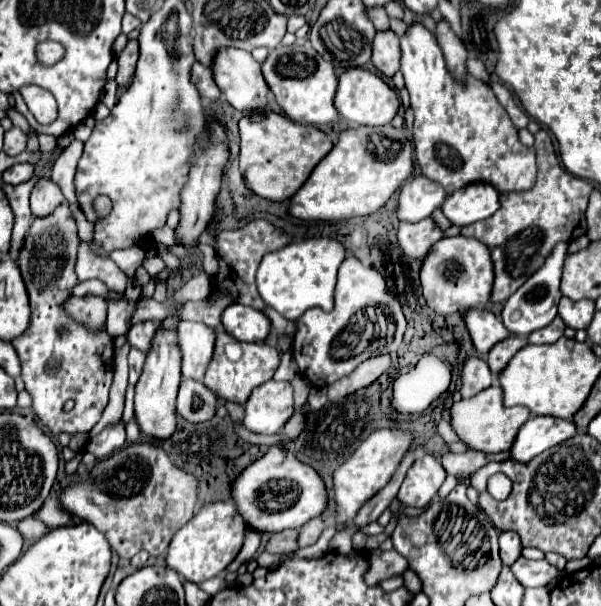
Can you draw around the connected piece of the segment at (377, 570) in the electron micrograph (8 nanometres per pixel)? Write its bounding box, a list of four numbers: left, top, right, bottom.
[365,551,407,585]

